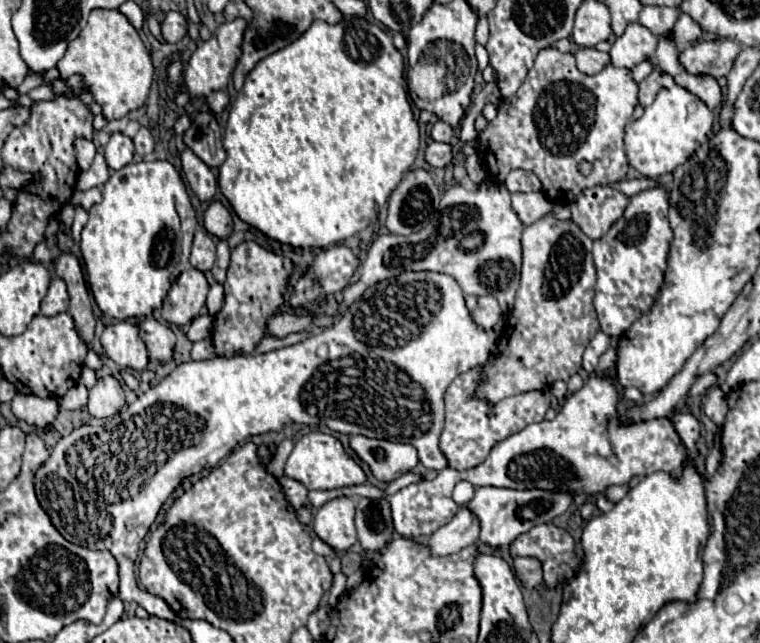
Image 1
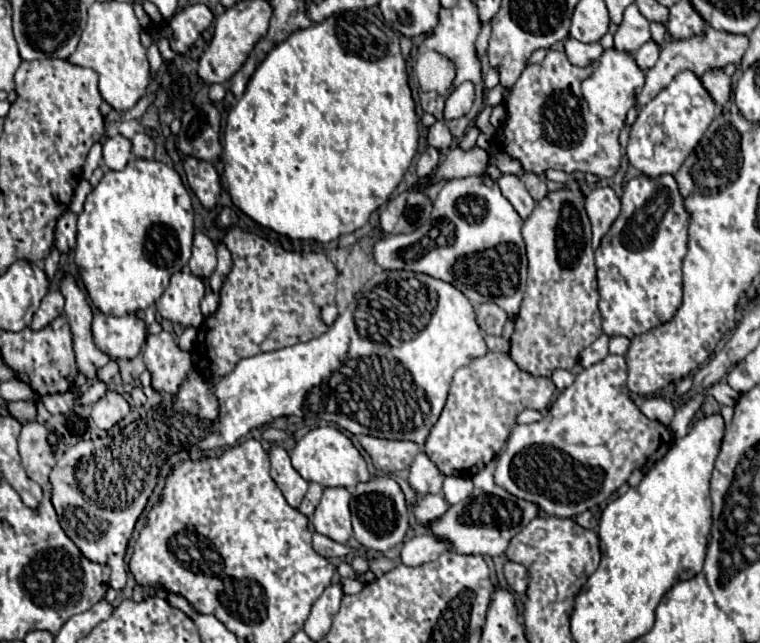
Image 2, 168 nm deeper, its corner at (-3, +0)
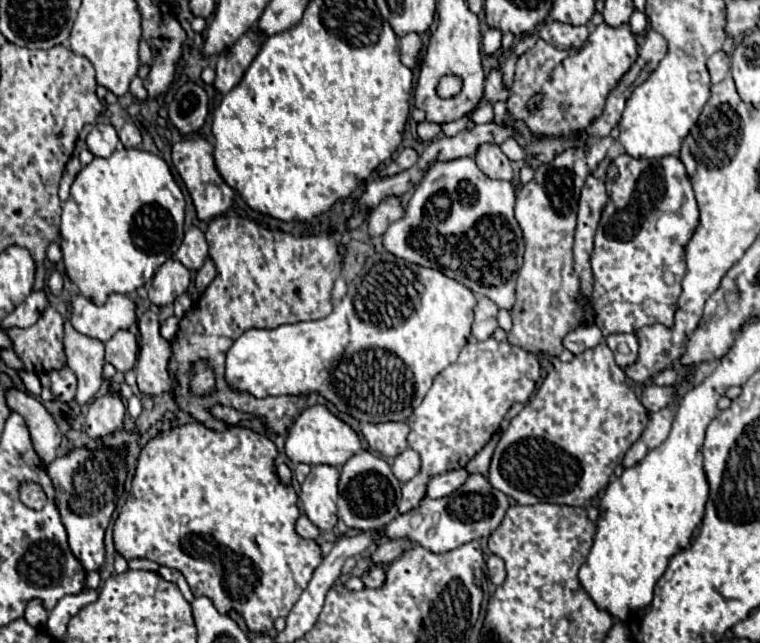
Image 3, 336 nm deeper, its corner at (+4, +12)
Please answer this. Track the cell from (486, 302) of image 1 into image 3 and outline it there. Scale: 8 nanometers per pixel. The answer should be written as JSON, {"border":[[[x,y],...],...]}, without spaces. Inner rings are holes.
{"border":[[[481,296],[475,306],[475,322],[473,322],[473,336],[477,340],[487,340],[493,330],[497,328],[497,304],[489,298]]]}

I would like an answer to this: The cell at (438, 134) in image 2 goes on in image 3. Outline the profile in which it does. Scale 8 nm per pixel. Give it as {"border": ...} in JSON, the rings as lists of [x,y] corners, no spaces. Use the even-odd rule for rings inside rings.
{"border":[[[419,122],[419,126],[417,126],[417,134],[419,134],[419,138],[423,140],[423,142],[431,142],[433,138],[437,138],[439,134],[441,134],[441,126],[439,124],[435,124],[435,122]]]}

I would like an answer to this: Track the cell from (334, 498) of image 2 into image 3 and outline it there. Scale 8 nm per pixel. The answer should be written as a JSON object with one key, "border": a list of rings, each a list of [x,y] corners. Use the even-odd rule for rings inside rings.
{"border":[[[311,466],[311,472],[301,486],[299,500],[305,508],[305,514],[323,532],[331,532],[337,524],[337,482],[337,468]]]}

